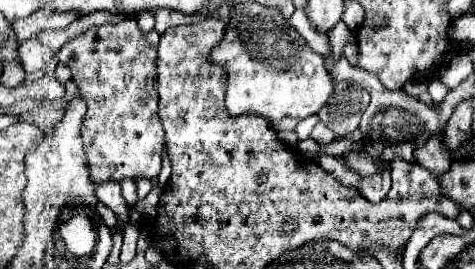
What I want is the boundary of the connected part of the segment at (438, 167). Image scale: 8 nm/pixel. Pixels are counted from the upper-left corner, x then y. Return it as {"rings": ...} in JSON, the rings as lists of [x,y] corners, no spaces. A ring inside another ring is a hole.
{"rings":[[[434,133],[422,147],[414,151],[414,163],[426,167],[432,175],[440,177],[450,169],[450,153],[440,147],[442,133]]]}

